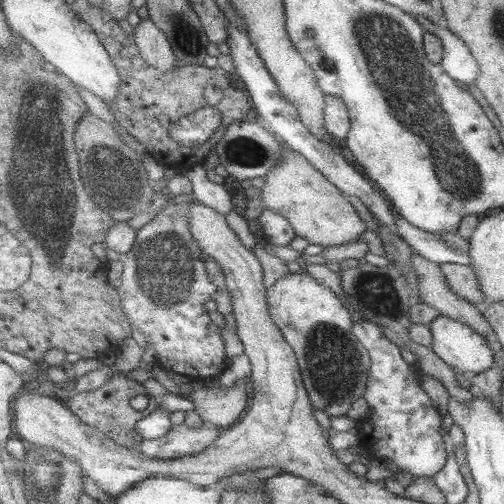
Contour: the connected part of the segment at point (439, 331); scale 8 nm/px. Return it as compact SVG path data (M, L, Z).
M439 314L429 325L434 334L432 349L457 372L479 375L496 364L488 340L468 324Z

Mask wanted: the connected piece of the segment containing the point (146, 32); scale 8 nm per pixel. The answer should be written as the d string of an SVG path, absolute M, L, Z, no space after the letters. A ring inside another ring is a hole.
M149 18L140 20L134 28L133 35L141 55L155 68L173 71L177 56L169 43L168 36Z

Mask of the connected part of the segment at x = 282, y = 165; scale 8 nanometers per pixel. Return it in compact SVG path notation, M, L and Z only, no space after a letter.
M283 142L282 161L265 177L261 200L265 208L271 208L288 218L296 234L313 244L323 247L359 240L367 230L367 224L355 212L347 195L328 179L306 156Z

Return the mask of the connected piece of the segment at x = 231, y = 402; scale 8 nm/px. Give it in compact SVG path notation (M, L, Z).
M196 380L192 391L184 395L195 403L195 410L206 425L227 429L245 415L249 396L245 382L239 380L232 387L210 388L203 380Z

